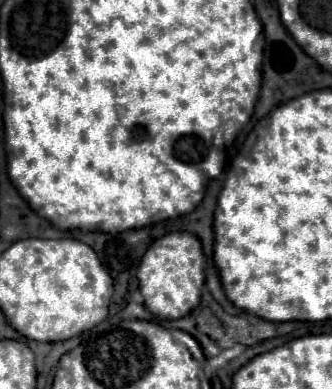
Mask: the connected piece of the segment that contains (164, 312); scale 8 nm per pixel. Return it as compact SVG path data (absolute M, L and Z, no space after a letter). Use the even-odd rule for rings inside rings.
M169 233L151 243L145 251L139 271L139 289L145 299L145 307L159 319L179 319L191 313L201 299L201 287L205 281L205 257L199 239L193 233Z

